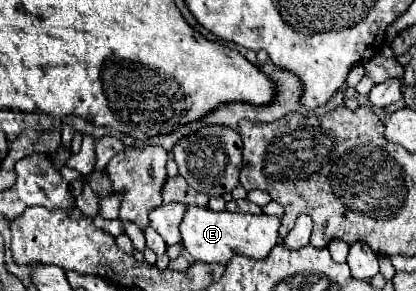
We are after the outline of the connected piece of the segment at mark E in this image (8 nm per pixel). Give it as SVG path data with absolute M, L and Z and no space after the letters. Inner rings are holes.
M187 207L187 213L181 221L183 247L191 253L195 261L203 263L229 263L231 257L243 255L251 259L265 259L271 249L277 245L277 229L281 221L273 215L243 215L231 211L211 211L207 207Z

